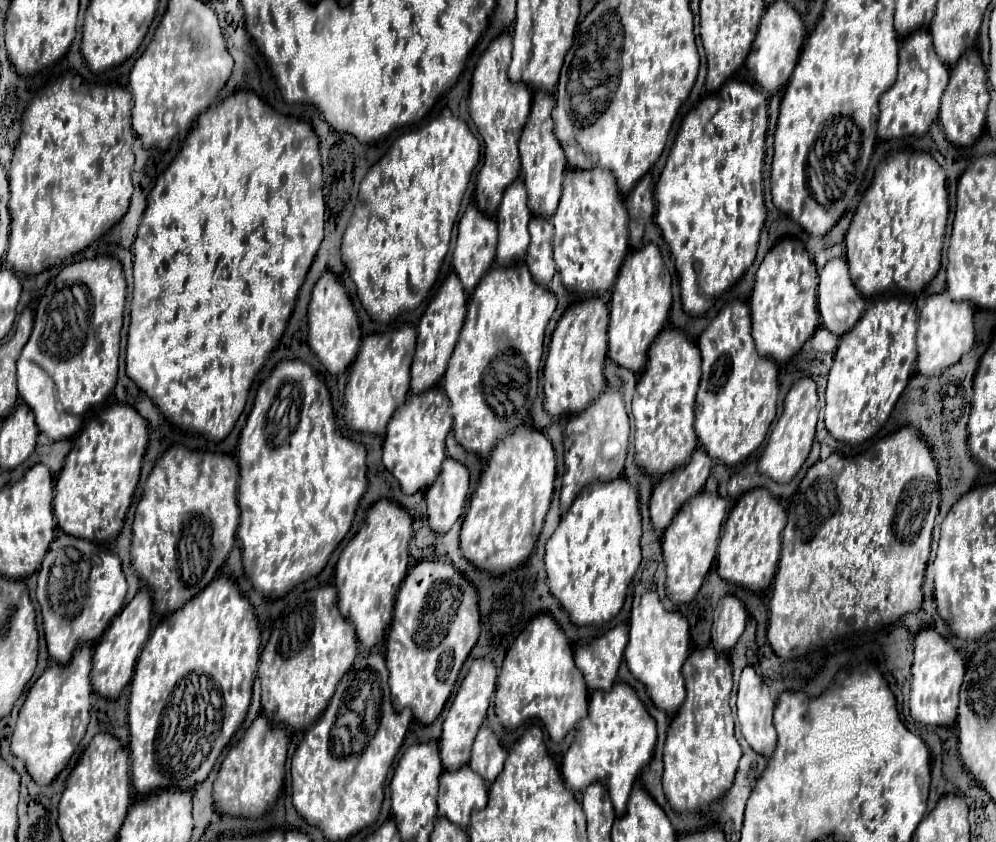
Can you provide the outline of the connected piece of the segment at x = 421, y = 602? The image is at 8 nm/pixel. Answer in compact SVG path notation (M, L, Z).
M448 558L424 560L416 564L400 586L394 606L394 620L386 636L386 666L390 672L390 692L394 710L410 708L420 724L432 724L442 712L452 688L458 680L460 668L466 662L470 650L474 648L480 634L480 614L478 614L478 592L476 588L460 576L460 572L450 564Z

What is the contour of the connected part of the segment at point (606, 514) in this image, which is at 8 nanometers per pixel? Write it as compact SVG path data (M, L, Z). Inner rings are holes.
M616 478L612 482L594 482L588 484L578 494L572 508L566 512L556 532L550 536L544 560L550 592L570 614L574 626L590 626L590 624L600 626L612 620L622 610L626 600L626 590L642 560L640 534L642 534L642 520L638 510L638 494L636 488L626 478Z

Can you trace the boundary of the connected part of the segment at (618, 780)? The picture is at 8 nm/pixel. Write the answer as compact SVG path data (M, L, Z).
M616 682L610 692L596 690L590 694L588 716L580 722L576 740L572 742L572 746L568 748L568 752L564 754L564 760L562 760L564 782L568 784L568 788L572 788L572 792L584 792L590 784L602 782L610 792L610 798L612 798L616 812L620 816L624 816L634 782L638 782L638 778L644 774L644 768L650 764L652 754L654 754L654 746L656 746L656 722L654 722L654 718L646 712L646 708L640 702L640 698L636 696L634 688L630 688L628 684L622 684L622 682Z

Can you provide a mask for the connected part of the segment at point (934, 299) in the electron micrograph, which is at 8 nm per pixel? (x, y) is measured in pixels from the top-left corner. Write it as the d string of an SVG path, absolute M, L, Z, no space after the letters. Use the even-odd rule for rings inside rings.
M948 294L928 296L918 320L918 360L914 370L922 376L940 376L968 354L974 344L974 308L966 302L952 302Z

